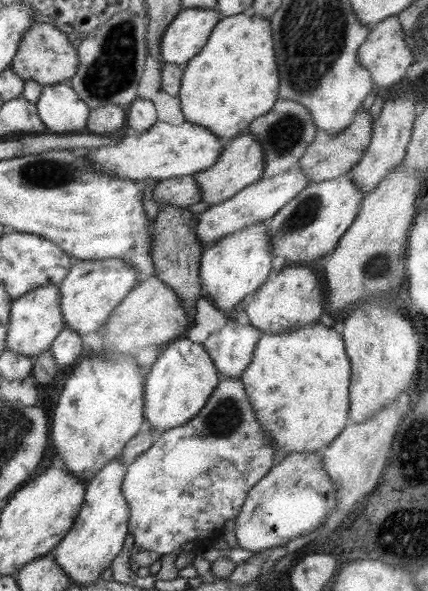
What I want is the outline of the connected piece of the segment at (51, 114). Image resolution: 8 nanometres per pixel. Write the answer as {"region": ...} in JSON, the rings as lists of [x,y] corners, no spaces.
{"region":[[[67,82],[44,86],[36,105],[47,130],[59,134],[83,130],[90,113],[90,108]]]}

